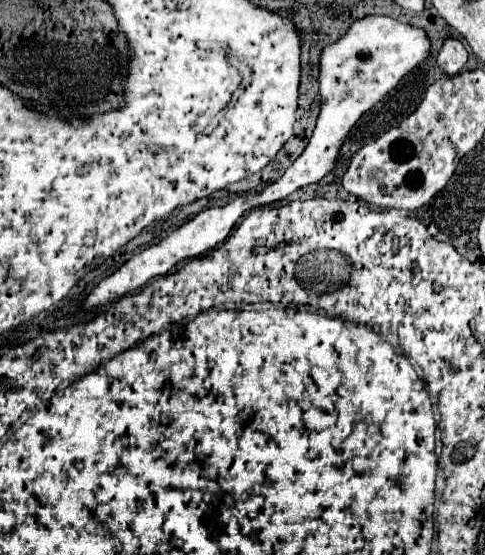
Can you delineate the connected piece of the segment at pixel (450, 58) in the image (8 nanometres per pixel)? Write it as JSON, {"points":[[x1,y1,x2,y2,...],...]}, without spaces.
{"points":[[446,39,438,57,436,57,436,63,438,63,438,69,442,73,454,73,454,71,460,71,466,63,466,55,468,51,464,49,462,41,460,39]]}

